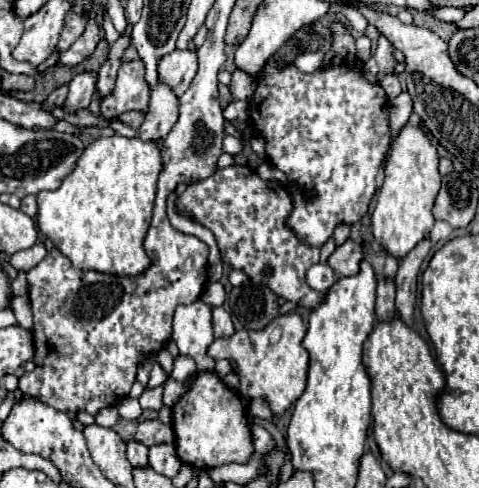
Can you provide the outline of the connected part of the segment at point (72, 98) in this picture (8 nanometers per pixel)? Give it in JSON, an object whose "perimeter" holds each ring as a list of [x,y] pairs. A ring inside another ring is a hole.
{"perimeter":[[[96,70],[76,74],[74,80],[70,82],[70,92],[68,92],[68,98],[64,102],[64,108],[68,112],[78,110],[78,108],[88,108],[92,94],[96,92],[96,80],[98,80]]]}

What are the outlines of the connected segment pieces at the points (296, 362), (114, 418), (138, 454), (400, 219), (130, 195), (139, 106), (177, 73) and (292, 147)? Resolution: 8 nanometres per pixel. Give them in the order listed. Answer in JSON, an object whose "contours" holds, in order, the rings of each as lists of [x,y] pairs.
{"contours":[[[[298,314],[274,319],[262,330],[238,330],[230,338],[218,338],[208,348],[208,356],[226,358],[240,378],[244,398],[264,398],[272,414],[284,414],[304,392],[308,374],[308,352],[302,348],[306,326]]],[[[106,406],[102,410],[98,410],[98,414],[94,416],[94,422],[98,426],[104,426],[104,428],[112,428],[116,422],[118,422],[120,414],[118,414],[118,408],[116,406]]],[[[138,440],[126,442],[126,456],[132,466],[148,466],[148,448]]],[[[406,124],[400,130],[398,138],[392,142],[384,174],[384,184],[372,214],[372,234],[390,256],[402,260],[420,240],[428,238],[430,228],[434,226],[432,204],[440,190],[436,148],[418,126]]],[[[110,136],[110,138],[100,138],[96,142],[92,142],[84,154],[78,160],[78,166],[72,174],[68,174],[58,190],[48,190],[48,192],[40,192],[38,194],[38,228],[42,234],[46,234],[56,248],[60,248],[60,252],[64,256],[70,258],[74,268],[80,270],[96,270],[96,272],[104,272],[104,274],[116,274],[116,276],[138,276],[142,272],[146,272],[150,268],[150,258],[144,250],[144,236],[146,230],[150,226],[150,218],[152,218],[152,206],[154,206],[154,194],[156,194],[156,180],[158,174],[162,170],[162,158],[160,158],[160,148],[154,142],[142,142],[140,138],[124,138],[124,136]]],[[[128,60],[122,62],[114,90],[108,96],[98,96],[100,114],[104,118],[114,118],[128,110],[148,112],[150,104],[150,88],[144,78],[144,62],[142,60]]],[[[174,50],[168,56],[160,58],[158,68],[160,82],[168,84],[178,98],[188,90],[194,74],[196,74],[196,52]]],[[[272,62],[258,78],[258,88],[250,100],[250,122],[254,126],[254,134],[264,136],[266,156],[270,162],[282,170],[290,182],[300,184],[308,194],[312,194],[312,200],[306,200],[304,194],[292,194],[294,210],[288,216],[288,226],[304,242],[322,246],[332,236],[336,224],[354,224],[366,214],[376,192],[380,162],[384,160],[390,144],[390,118],[386,102],[386,94],[378,84],[368,82],[358,70],[352,70],[346,64],[302,74],[292,64],[278,66]]]]}

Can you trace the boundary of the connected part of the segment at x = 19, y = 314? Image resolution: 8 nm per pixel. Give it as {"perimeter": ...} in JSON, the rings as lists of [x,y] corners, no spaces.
{"perimeter":[[[14,296],[12,298],[11,309],[16,317],[17,324],[32,332],[33,315],[27,297]]]}

